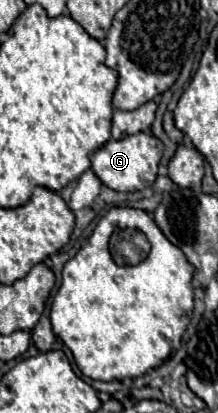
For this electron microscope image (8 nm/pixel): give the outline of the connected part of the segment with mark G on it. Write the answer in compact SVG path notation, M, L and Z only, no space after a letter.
M136 133L136 135L128 135L120 141L110 139L106 145L102 145L100 149L96 149L90 155L92 161L92 171L96 173L96 177L110 189L114 191L140 191L144 187L150 187L156 179L156 171L158 171L158 163L162 157L162 141L158 141L154 135L150 133Z

